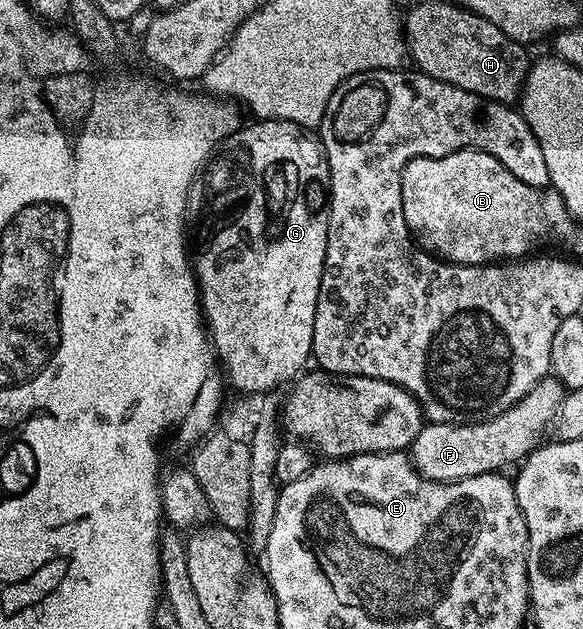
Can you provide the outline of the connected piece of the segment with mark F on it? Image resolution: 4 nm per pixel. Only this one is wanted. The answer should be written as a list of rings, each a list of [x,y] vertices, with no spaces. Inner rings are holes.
[[[548,375],[536,383],[529,395],[509,407],[509,411],[491,417],[488,421],[449,425],[424,424],[417,439],[413,439],[411,444],[411,461],[417,472],[428,481],[460,481],[473,475],[506,470],[506,465],[514,466],[522,462],[524,457],[539,448],[544,440],[543,432],[547,428],[550,430],[559,416],[564,396],[563,384],[556,381],[554,376]]]

